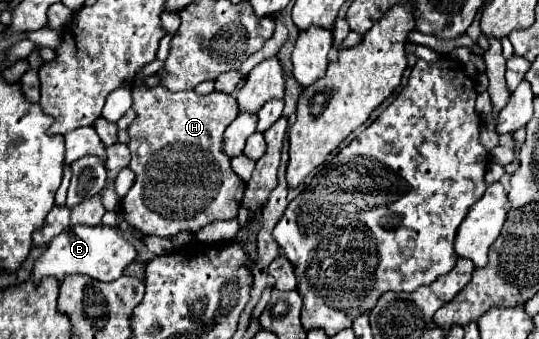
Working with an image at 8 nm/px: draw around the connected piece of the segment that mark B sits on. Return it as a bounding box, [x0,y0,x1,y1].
[32,226,138,284]

